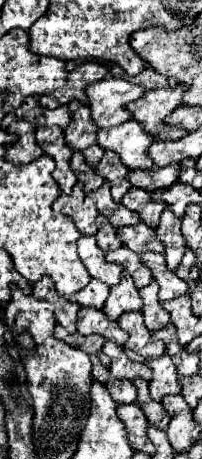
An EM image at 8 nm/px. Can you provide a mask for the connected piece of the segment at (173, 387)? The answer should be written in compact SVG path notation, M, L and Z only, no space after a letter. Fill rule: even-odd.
M161 355L159 359L149 359L147 365L153 367L153 381L149 385L151 399L161 401L167 393L179 393L179 379L175 371L175 363L171 363L169 355Z

